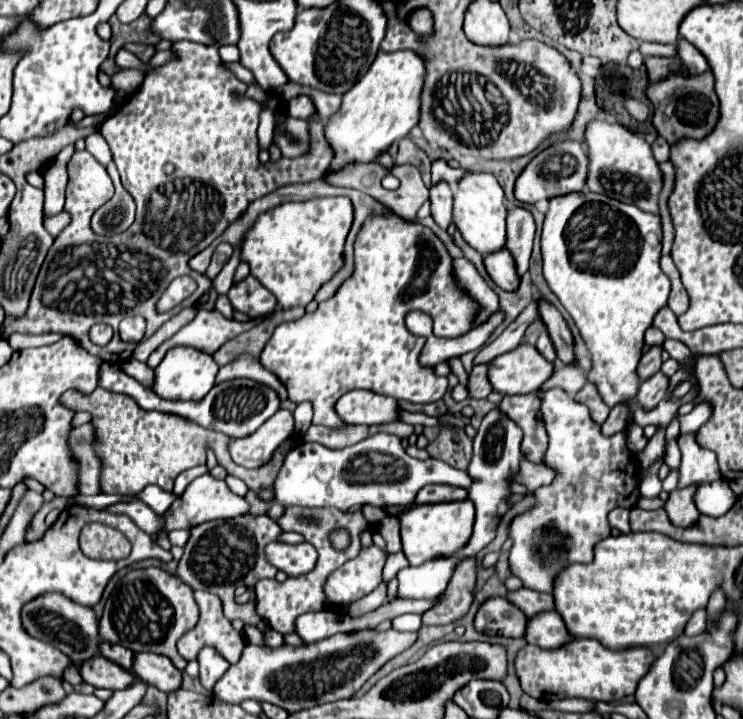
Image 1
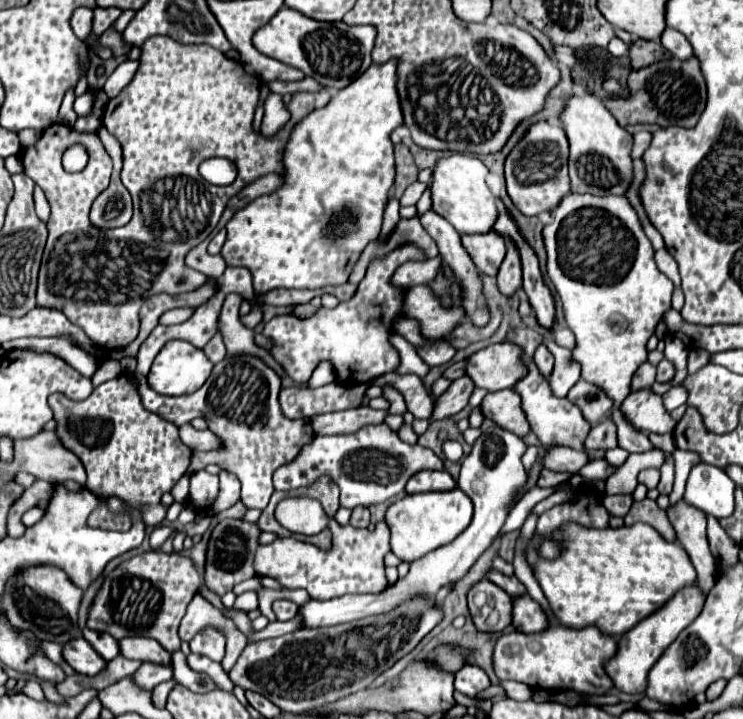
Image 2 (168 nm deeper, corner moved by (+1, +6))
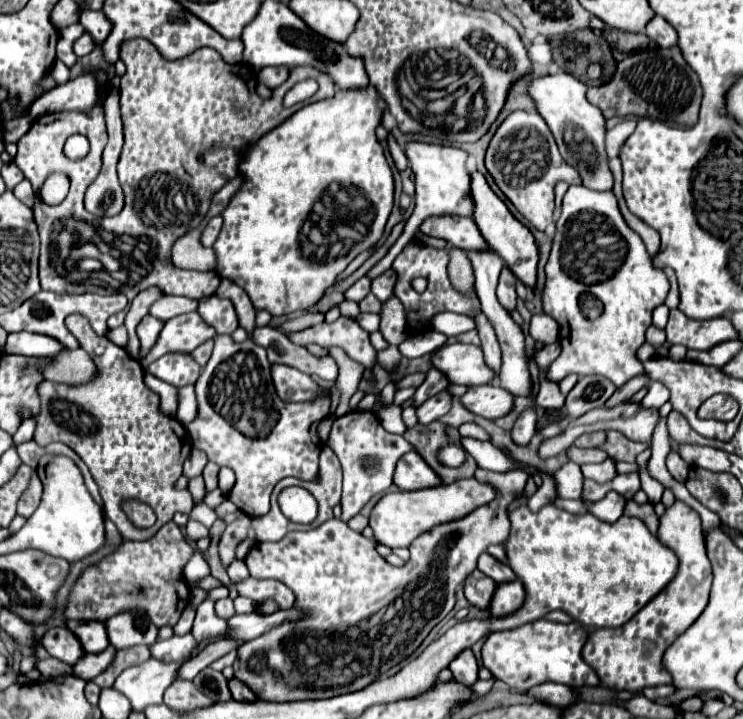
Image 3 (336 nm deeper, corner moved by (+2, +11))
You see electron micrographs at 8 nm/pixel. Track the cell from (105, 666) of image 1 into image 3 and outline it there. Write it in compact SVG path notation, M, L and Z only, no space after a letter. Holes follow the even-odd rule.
M52 627L42 637L42 647L56 659L76 665L80 657L84 657L84 649L80 649L80 641L68 627Z

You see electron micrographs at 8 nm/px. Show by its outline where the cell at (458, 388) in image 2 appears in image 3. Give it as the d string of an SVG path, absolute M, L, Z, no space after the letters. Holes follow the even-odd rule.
M444 389L444 391L436 393L434 397L426 399L426 401L416 409L418 423L428 425L428 423L440 419L442 415L446 415L450 409L452 409L452 393L450 393L448 389Z

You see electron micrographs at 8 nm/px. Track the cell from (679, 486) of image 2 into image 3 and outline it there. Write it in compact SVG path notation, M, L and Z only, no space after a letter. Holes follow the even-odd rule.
M676 501L660 517L658 539L668 545L680 557L680 571L642 611L638 611L632 621L620 629L598 629L588 635L582 649L582 659L598 673L602 685L616 691L642 691L644 687L672 683L670 675L662 667L662 655L670 643L684 633L706 609L712 567L704 549L704 531L700 525L700 515L686 503Z

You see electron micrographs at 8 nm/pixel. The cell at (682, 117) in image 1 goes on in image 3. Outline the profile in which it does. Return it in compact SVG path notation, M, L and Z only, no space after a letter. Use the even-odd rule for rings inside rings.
M678 47L648 49L626 57L618 63L618 71L608 85L588 89L588 101L602 109L606 119L638 115L658 119L668 125L694 125L698 121L700 99L700 81L692 67L684 61Z

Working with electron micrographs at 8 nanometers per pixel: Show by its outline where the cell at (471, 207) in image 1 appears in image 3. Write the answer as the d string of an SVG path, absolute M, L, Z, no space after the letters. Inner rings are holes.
M408 143L404 151L406 151L410 167L412 167L412 171L416 175L416 207L414 207L412 215L408 217L406 227L404 227L402 235L398 237L398 241L390 247L386 257L368 271L370 279L378 277L380 273L384 273L386 269L392 267L392 261L410 243L412 235L418 231L418 227L422 225L424 219L442 217L444 213L452 213L456 217L472 217L472 193L468 189L470 173L466 169L466 159L468 159L466 151L456 149L456 147L428 145L428 143Z

